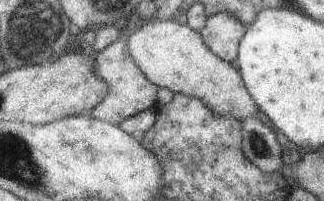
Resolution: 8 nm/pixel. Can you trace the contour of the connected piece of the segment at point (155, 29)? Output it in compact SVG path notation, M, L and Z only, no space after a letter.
M150 20L142 27L136 28L126 43L139 68L158 87L201 99L218 115L234 115L240 121L258 116L258 103L247 90L237 65L218 58L207 46L202 34L188 24L177 20Z

